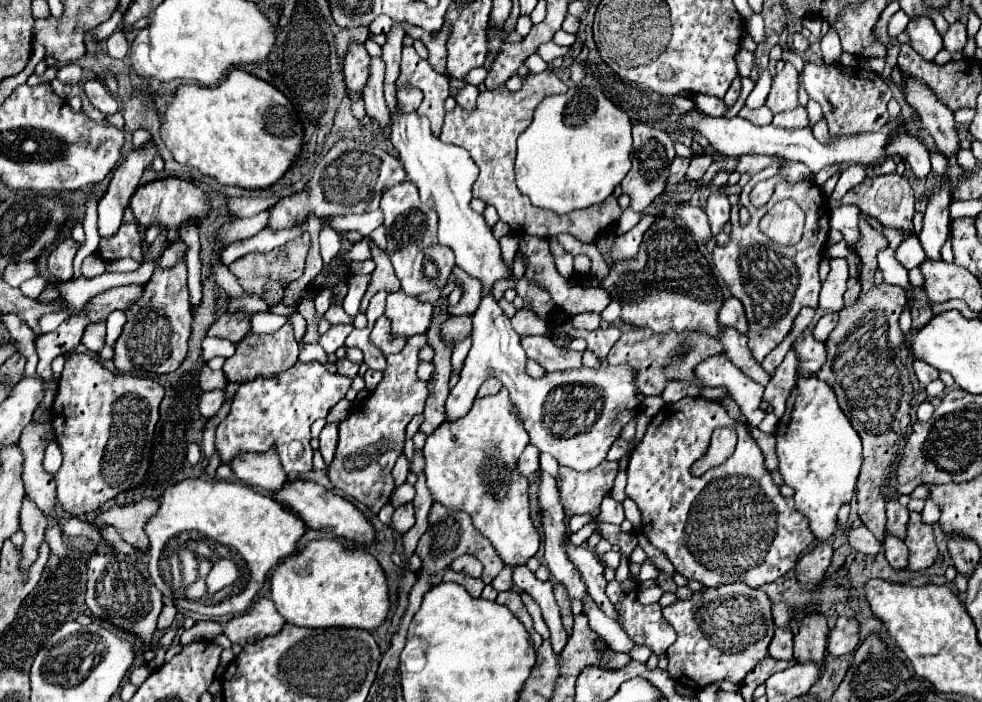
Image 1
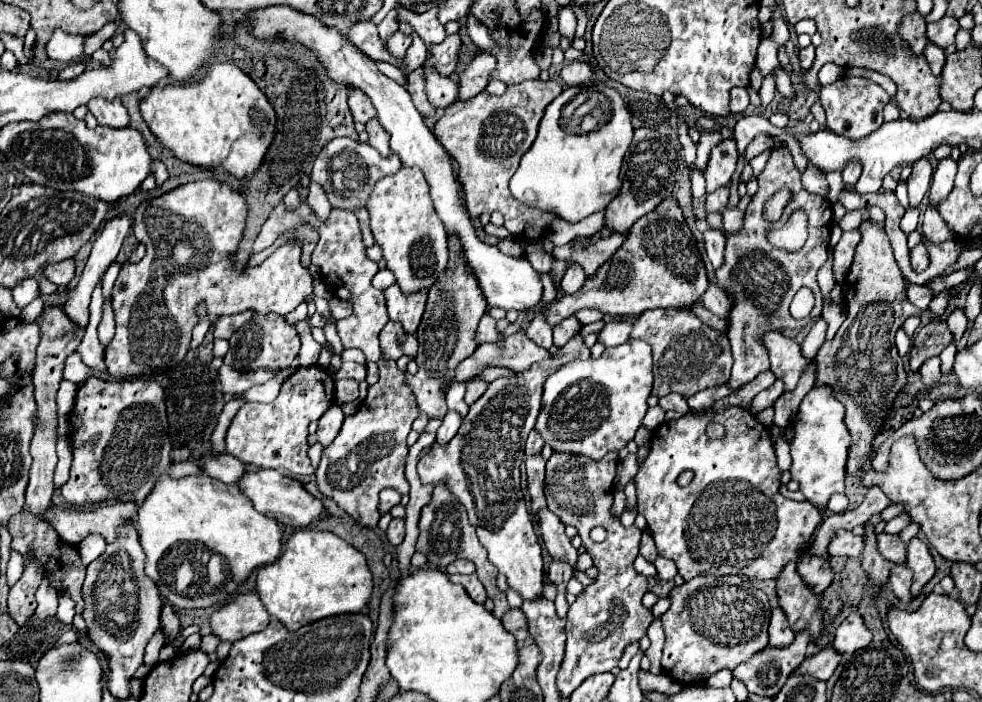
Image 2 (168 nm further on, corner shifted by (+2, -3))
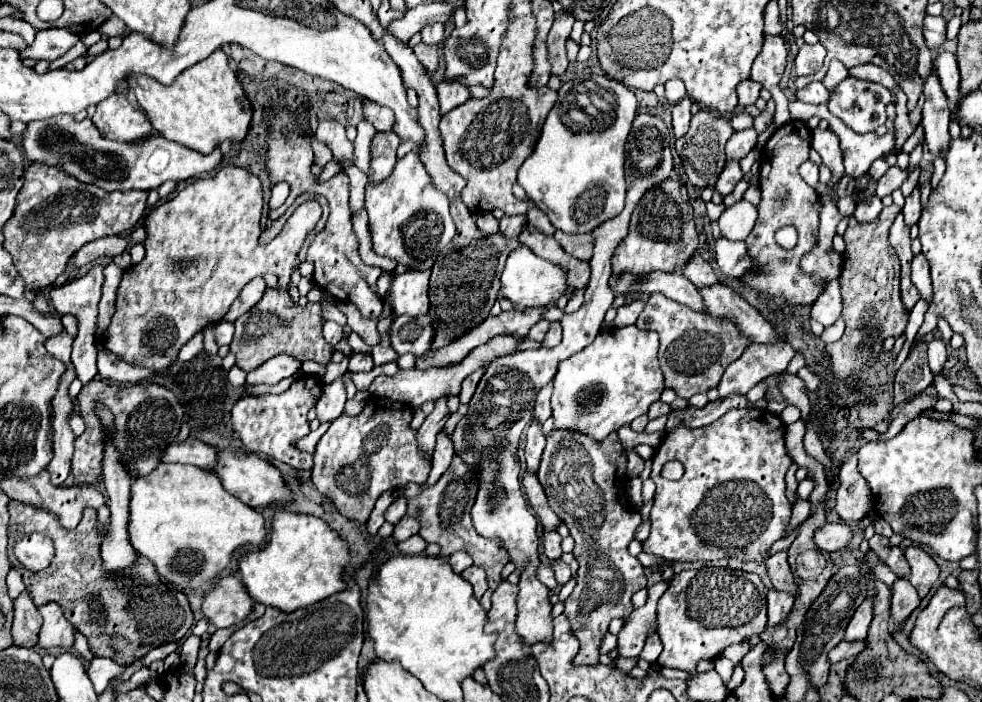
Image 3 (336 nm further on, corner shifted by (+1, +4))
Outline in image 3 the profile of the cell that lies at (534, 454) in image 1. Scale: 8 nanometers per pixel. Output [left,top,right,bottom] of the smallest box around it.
[535,380,553,424]

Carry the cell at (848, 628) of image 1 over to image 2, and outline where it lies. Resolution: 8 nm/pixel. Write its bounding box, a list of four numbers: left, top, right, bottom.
[832,613,870,657]

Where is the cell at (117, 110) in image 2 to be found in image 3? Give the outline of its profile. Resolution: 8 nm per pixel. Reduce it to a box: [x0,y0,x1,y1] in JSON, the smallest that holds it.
[91,92,153,142]

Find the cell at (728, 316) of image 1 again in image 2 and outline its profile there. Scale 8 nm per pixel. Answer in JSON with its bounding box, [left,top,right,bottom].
[702,285,732,319]

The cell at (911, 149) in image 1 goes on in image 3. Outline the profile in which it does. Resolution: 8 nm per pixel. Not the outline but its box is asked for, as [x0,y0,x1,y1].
[903,188,921,226]

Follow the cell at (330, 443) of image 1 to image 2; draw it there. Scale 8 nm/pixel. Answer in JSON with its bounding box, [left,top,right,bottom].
[316,403,344,447]

